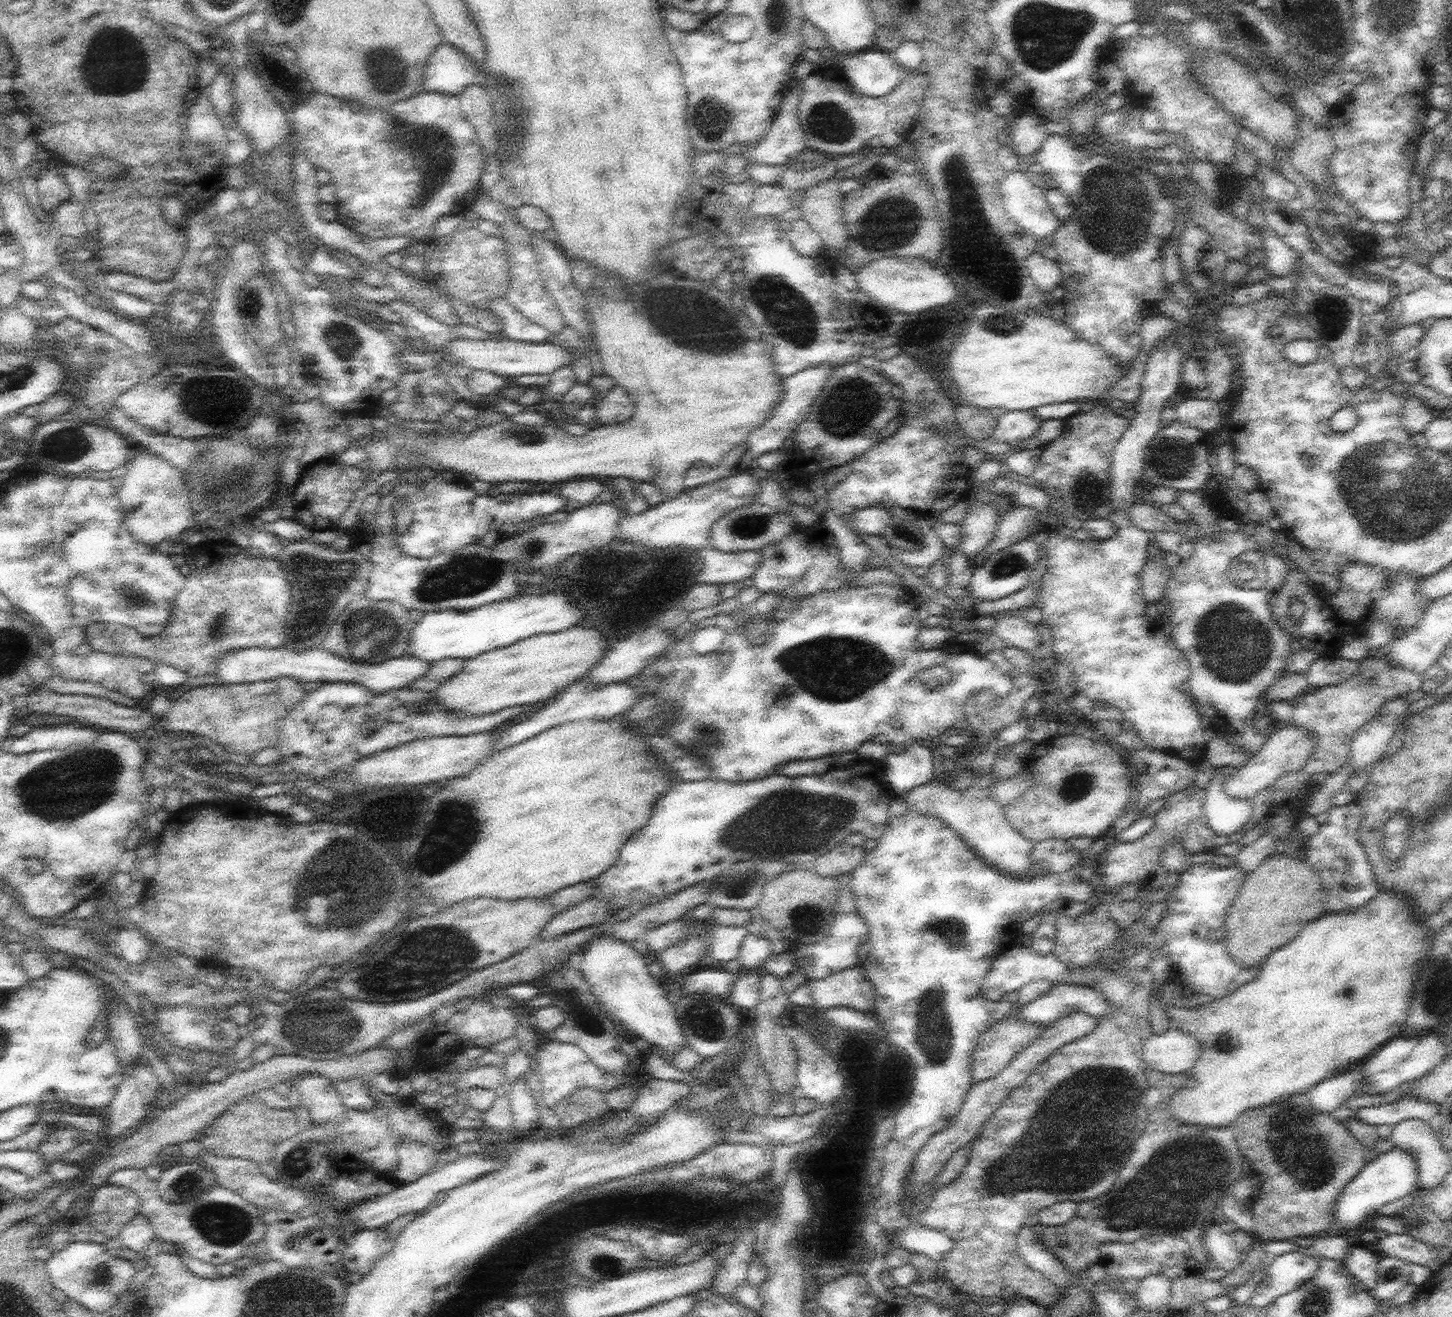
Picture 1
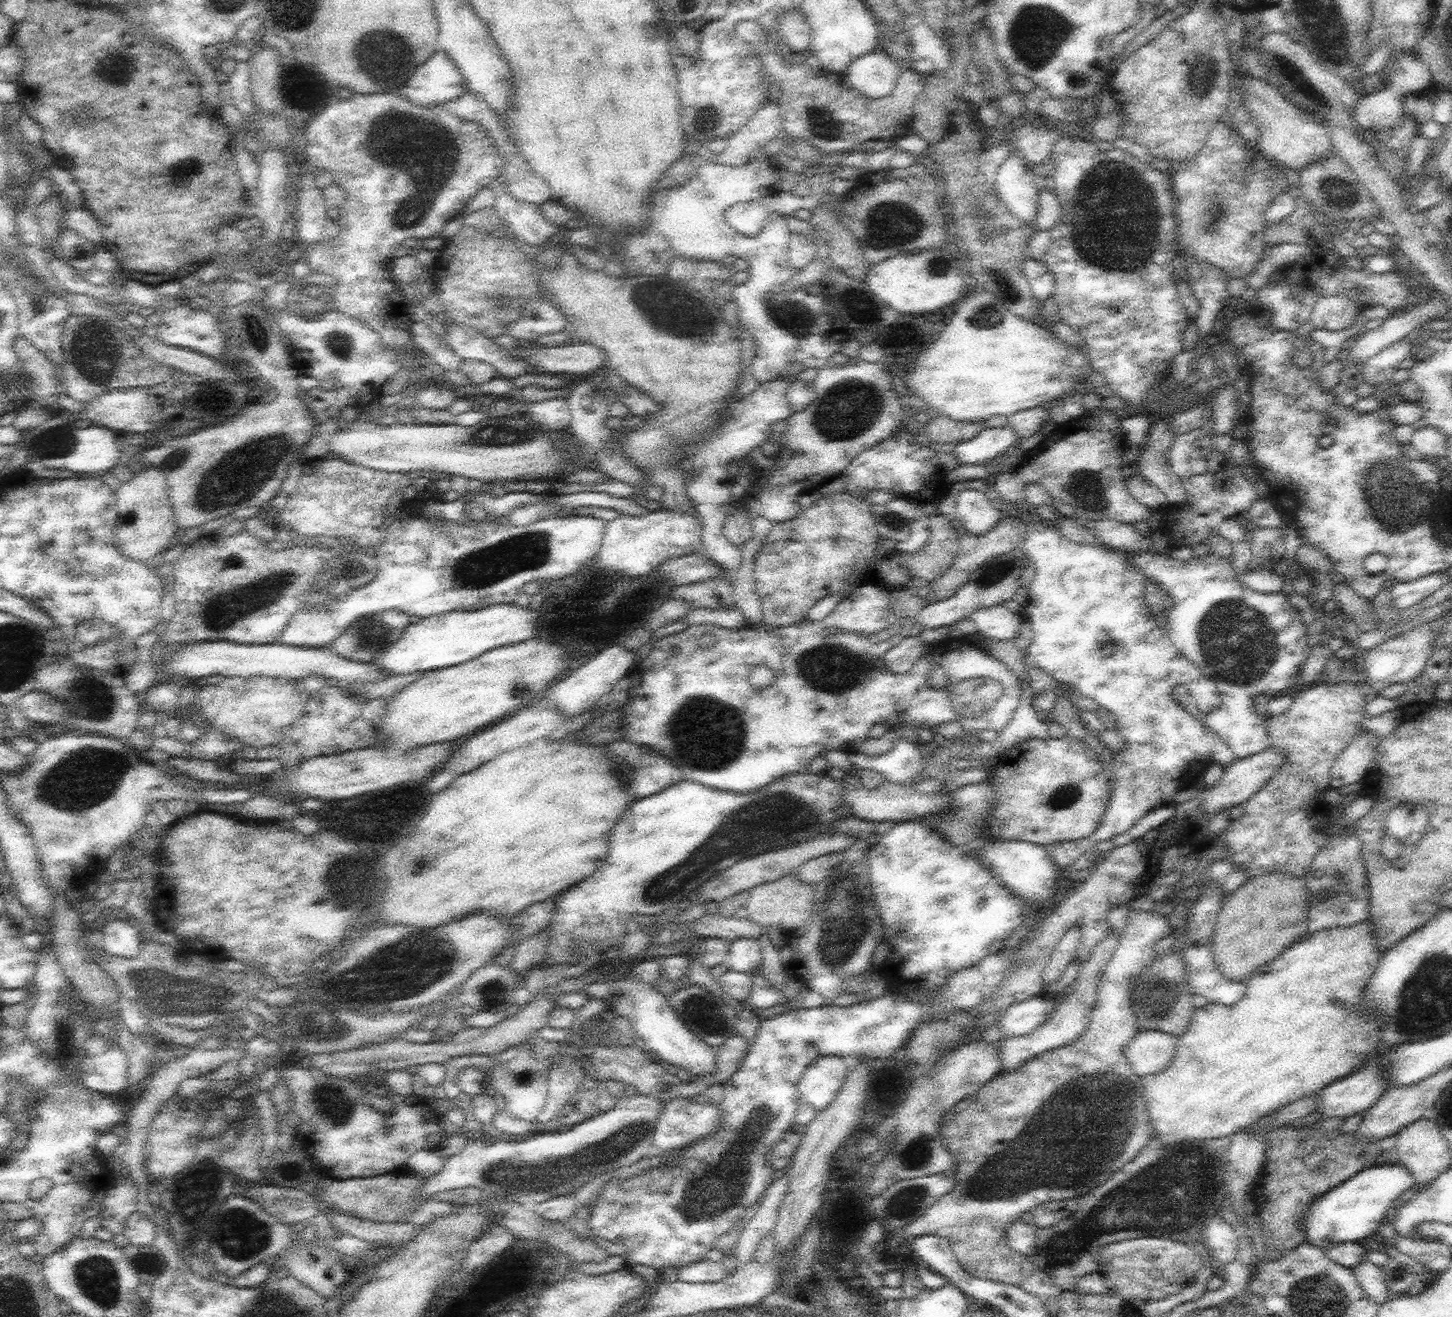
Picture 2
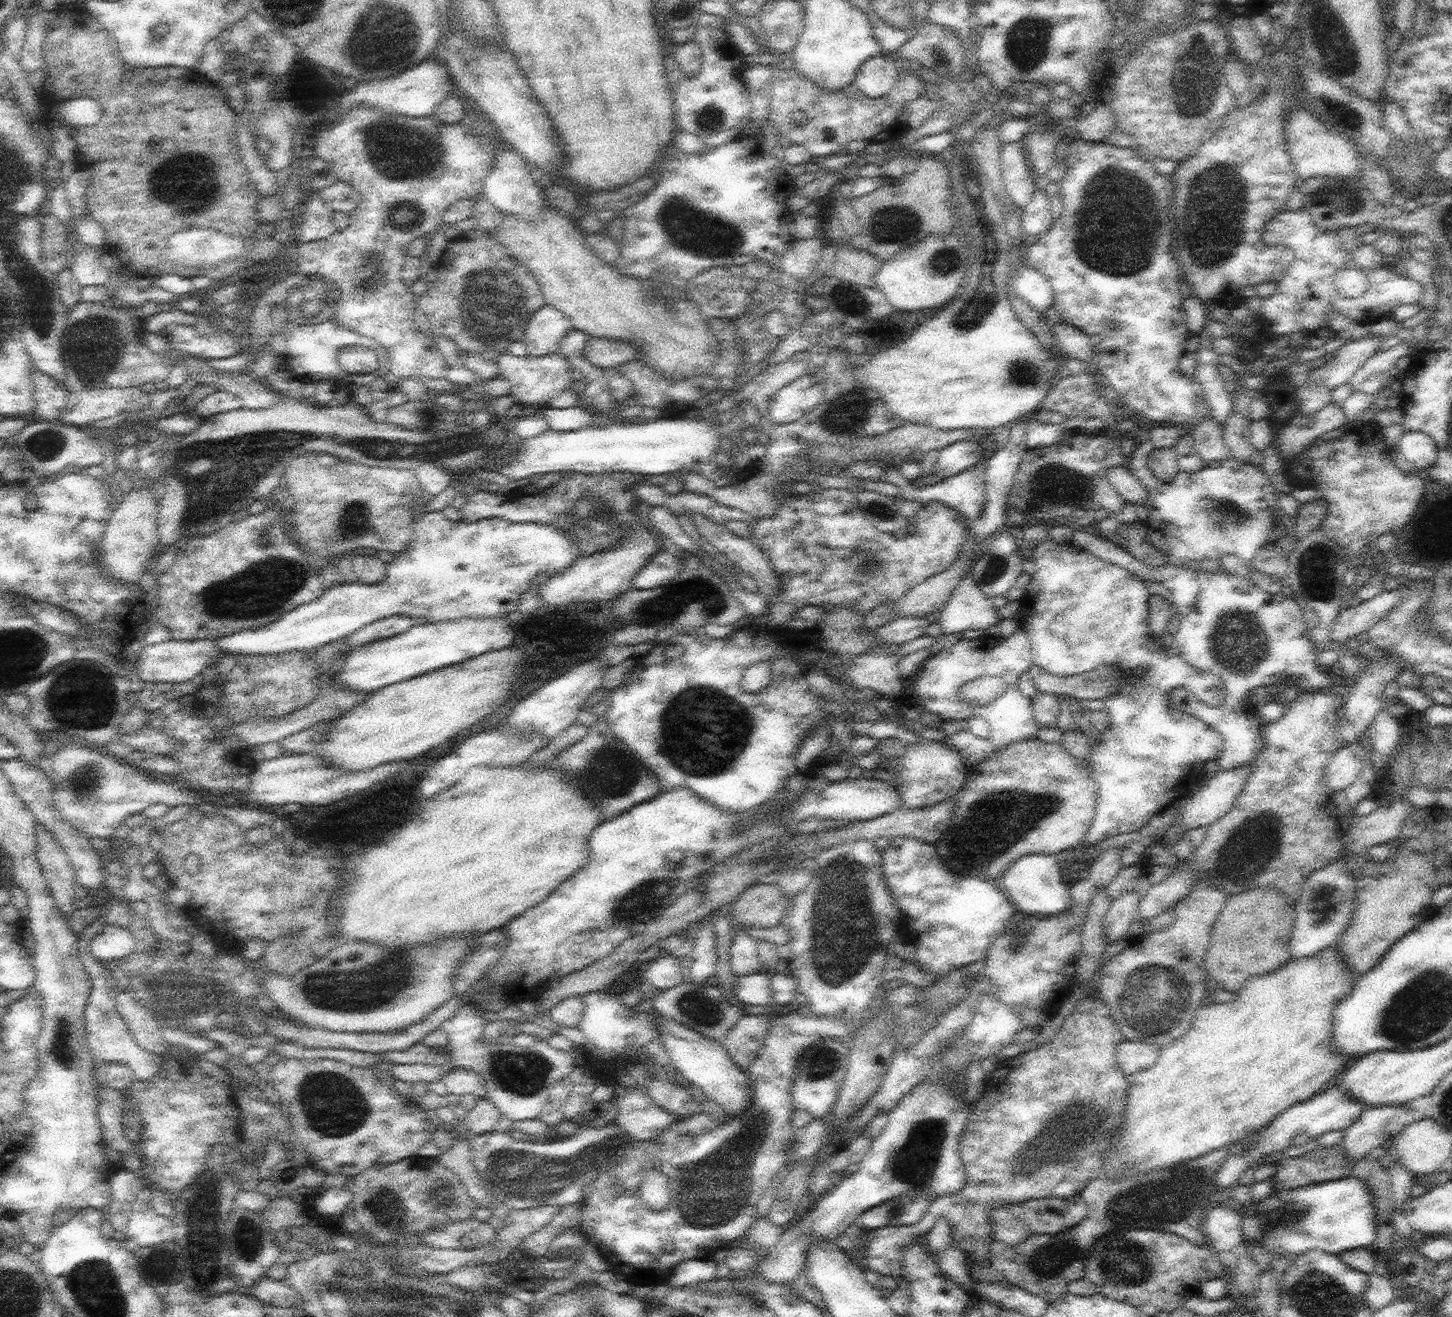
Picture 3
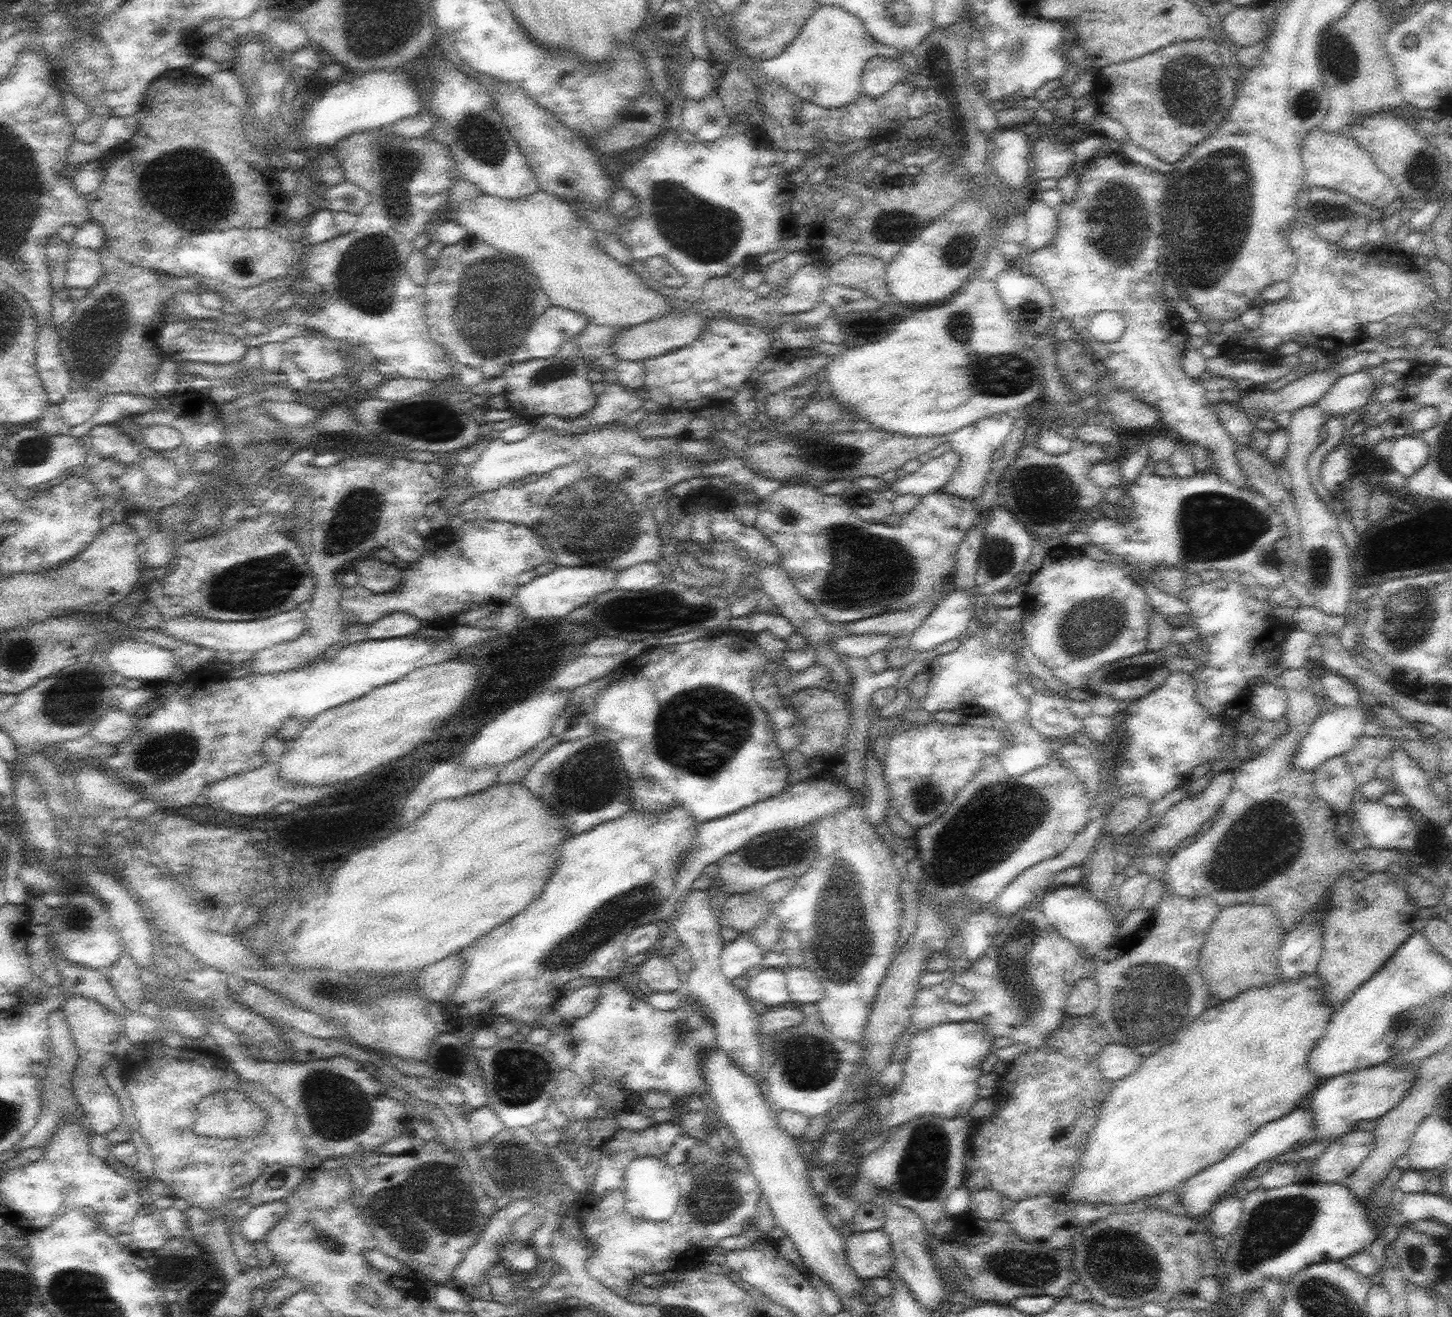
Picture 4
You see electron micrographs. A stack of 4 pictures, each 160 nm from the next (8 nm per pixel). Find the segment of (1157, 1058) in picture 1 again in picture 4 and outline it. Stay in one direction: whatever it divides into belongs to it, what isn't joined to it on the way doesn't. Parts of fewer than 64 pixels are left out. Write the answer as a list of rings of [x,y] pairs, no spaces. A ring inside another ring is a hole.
[[[1112,1042],[1099,1054],[1099,1065],[1103,1075],[1116,1082],[1132,1074],[1143,1059],[1137,1050],[1122,1043]]]

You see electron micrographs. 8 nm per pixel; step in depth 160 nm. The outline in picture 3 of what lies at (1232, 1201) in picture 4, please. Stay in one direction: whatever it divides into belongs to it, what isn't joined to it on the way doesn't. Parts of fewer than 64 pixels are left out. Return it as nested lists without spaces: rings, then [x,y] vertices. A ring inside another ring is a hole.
[[[1218,1206],[1210,1212],[1206,1222],[1208,1244],[1216,1253],[1237,1251],[1242,1248],[1242,1214],[1228,1206]]]

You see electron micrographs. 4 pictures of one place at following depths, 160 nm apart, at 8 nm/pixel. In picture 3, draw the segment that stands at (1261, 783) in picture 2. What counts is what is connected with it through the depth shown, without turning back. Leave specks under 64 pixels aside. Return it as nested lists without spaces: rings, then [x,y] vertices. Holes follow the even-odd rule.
[[[1250,764],[1220,771],[1207,780],[1201,790],[1189,795],[1182,811],[1182,826],[1185,831],[1192,828],[1209,827],[1233,809],[1236,799],[1242,795],[1252,768]]]

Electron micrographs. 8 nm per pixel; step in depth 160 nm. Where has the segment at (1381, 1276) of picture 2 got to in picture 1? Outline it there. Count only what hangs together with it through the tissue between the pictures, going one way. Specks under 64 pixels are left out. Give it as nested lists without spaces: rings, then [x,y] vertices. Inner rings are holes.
[[[1354,1247],[1350,1250],[1350,1256],[1346,1256],[1343,1264],[1347,1270],[1358,1278],[1365,1288],[1373,1291],[1377,1286],[1378,1268],[1381,1255],[1366,1248]]]

